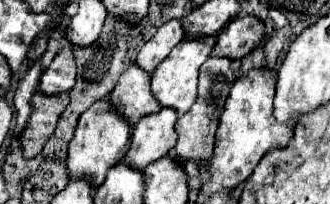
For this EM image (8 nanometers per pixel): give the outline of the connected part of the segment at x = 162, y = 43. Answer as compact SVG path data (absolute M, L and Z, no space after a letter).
M170 20L170 22L166 22L166 24L156 32L156 36L154 36L152 40L148 40L148 42L140 48L140 52L138 52L138 56L136 56L136 66L140 66L142 70L146 70L148 74L152 74L152 72L154 72L154 66L156 66L160 60L164 60L164 58L170 54L170 50L172 50L178 42L182 42L182 40L184 40L184 32L182 32L180 20Z

